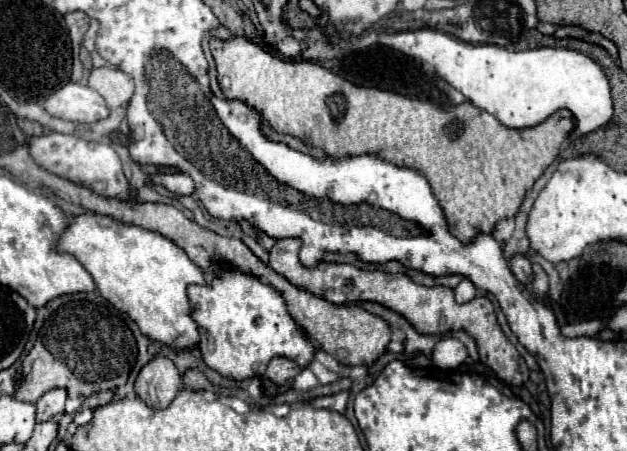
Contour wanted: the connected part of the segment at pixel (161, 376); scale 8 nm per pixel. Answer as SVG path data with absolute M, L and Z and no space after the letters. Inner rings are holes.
M156 356L150 360L136 378L136 394L150 408L166 408L180 390L182 376L172 360Z

